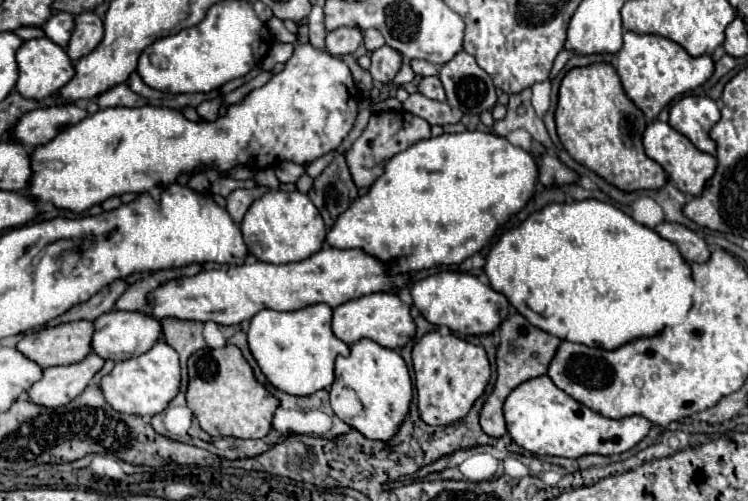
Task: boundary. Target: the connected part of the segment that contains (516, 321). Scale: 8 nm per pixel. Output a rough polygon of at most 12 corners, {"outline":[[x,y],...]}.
{"outline":[[514,312],[500,324],[498,378],[480,410],[488,436],[506,434],[502,404],[548,372],[560,338]]}

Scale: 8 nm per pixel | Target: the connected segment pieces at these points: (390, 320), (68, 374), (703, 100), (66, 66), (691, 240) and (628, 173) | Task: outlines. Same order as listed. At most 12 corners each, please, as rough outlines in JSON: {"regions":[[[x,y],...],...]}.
{"regions":[[[394,292],[336,306],[332,332],[348,346],[370,338],[402,348],[410,308]],[[90,352],[50,366],[28,388],[34,404],[56,408],[84,392],[104,360]],[[684,96],[668,124],[698,150],[716,154],[708,136],[720,120],[708,96]],[[46,36],[16,52],[16,90],[40,100],[74,76],[68,54]],[[662,222],[654,230],[674,242],[686,262],[710,258],[706,242],[682,224]],[[610,64],[560,84],[556,128],[622,192],[660,190],[646,118]]]}

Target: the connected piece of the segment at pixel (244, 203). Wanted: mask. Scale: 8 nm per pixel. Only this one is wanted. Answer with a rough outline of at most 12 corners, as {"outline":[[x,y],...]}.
{"outline":[[238,188],[228,196],[226,210],[240,224],[246,210],[268,188]]}

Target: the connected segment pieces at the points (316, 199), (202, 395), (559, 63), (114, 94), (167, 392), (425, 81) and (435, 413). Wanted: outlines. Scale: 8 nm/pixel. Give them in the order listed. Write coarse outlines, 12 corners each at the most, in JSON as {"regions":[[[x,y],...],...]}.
{"regions":[[[344,154],[314,180],[310,198],[328,228],[358,196]],[[234,344],[188,358],[204,432],[264,438],[280,404]],[[566,50],[558,54],[550,71],[549,80],[554,80],[570,58]],[[118,84],[98,98],[100,108],[144,106],[128,84]],[[166,342],[116,362],[100,382],[122,414],[154,416],[180,388]],[[438,76],[422,78],[418,92],[432,100],[446,100]],[[438,330],[414,344],[420,418],[464,418],[490,380],[482,346]]]}

